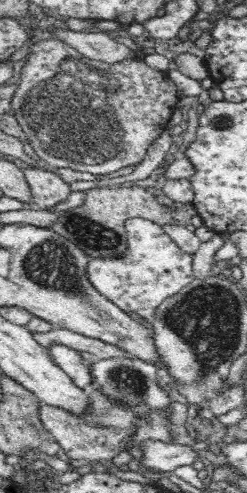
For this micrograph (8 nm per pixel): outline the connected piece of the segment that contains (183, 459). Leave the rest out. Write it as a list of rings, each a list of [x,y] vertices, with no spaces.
[[[148,440],[142,444],[142,451],[145,460],[140,461],[140,467],[165,475],[172,474],[178,466],[191,466],[201,460],[199,451],[188,444],[164,444],[159,440]]]

